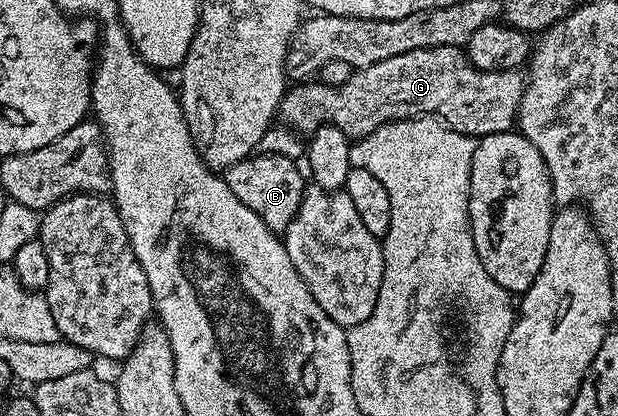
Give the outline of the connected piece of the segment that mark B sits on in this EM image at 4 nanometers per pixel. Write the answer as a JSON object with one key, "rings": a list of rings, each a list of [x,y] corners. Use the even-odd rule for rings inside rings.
{"rings":[[[255,153],[229,167],[224,172],[228,188],[240,202],[251,208],[274,233],[283,233],[299,210],[300,200],[306,187],[306,176],[297,167],[297,161],[284,156]]]}

